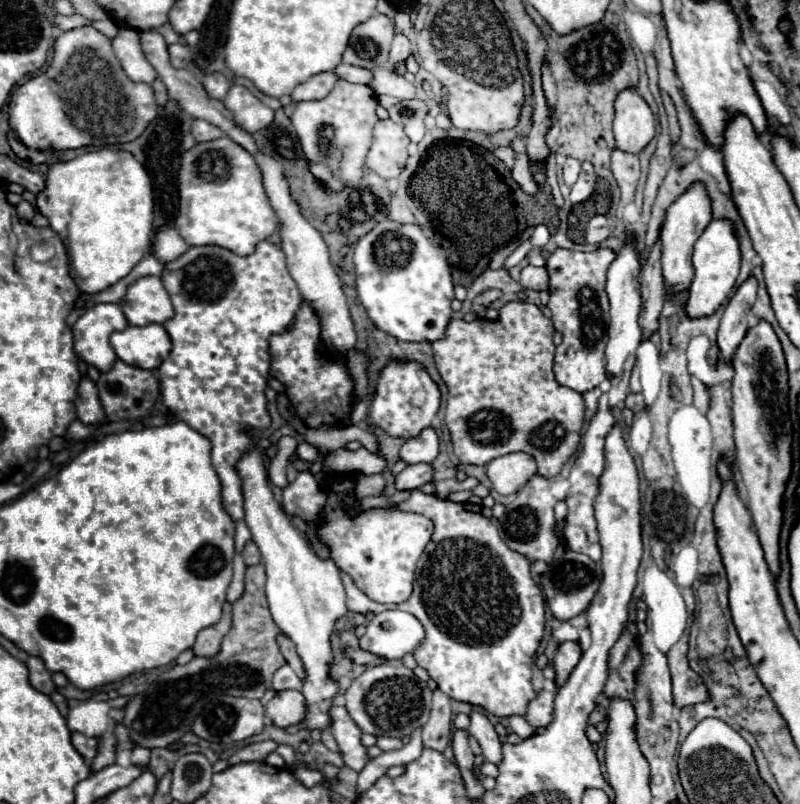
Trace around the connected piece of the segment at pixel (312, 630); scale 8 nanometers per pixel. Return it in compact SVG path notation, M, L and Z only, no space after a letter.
M258 450L244 454L238 464L238 472L244 480L244 508L246 508L246 524L252 532L254 542L260 548L262 564L266 566L266 596L270 604L270 614L278 628L296 644L298 654L306 668L304 680L304 698L308 702L308 714L302 726L298 728L328 728L330 726L330 704L334 702L334 694L338 692L338 682L328 676L332 662L330 634L334 630L334 622L348 612L346 594L338 574L338 566L332 558L320 560L302 532L296 530L284 510L272 496L268 486L266 468L262 464L262 456Z

